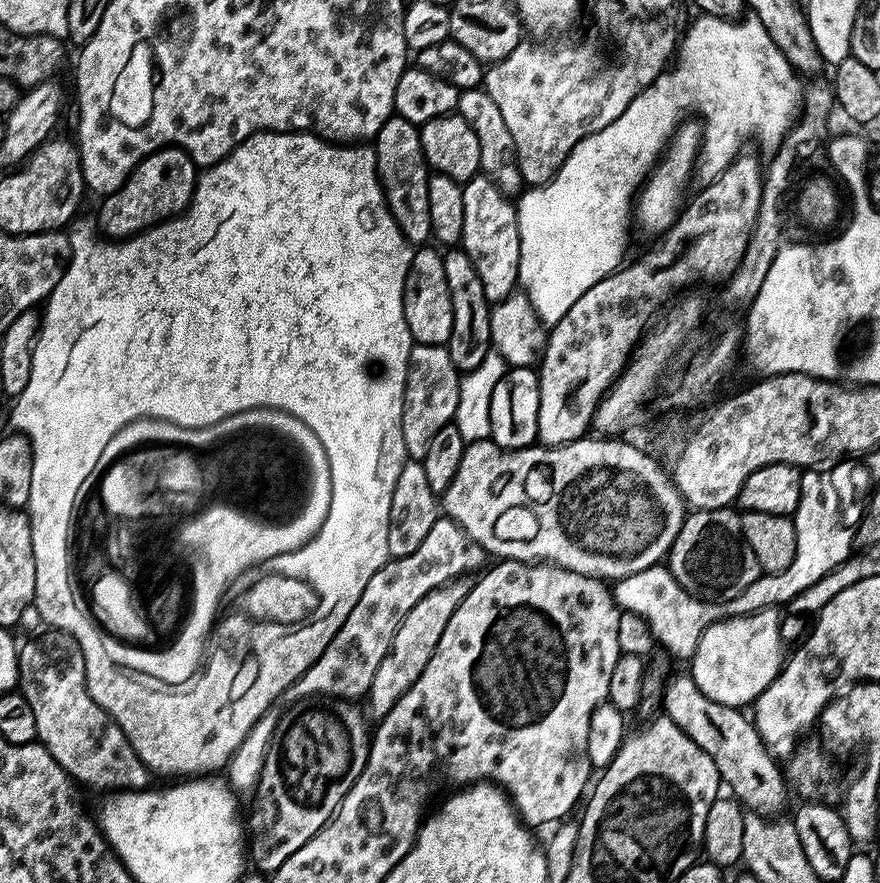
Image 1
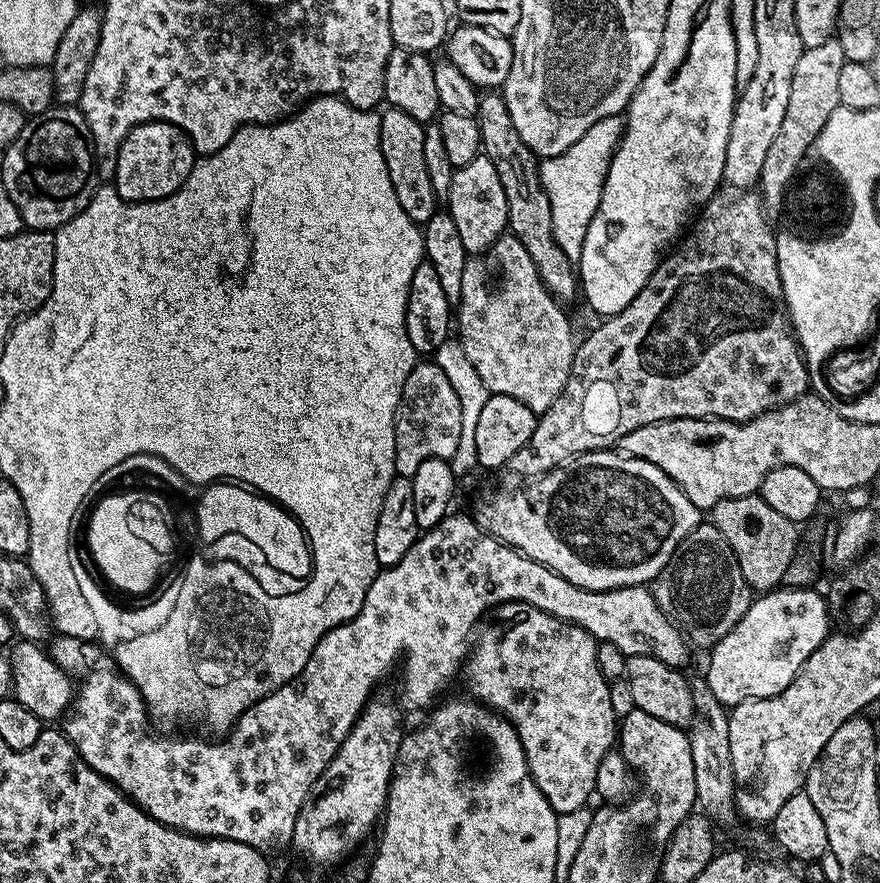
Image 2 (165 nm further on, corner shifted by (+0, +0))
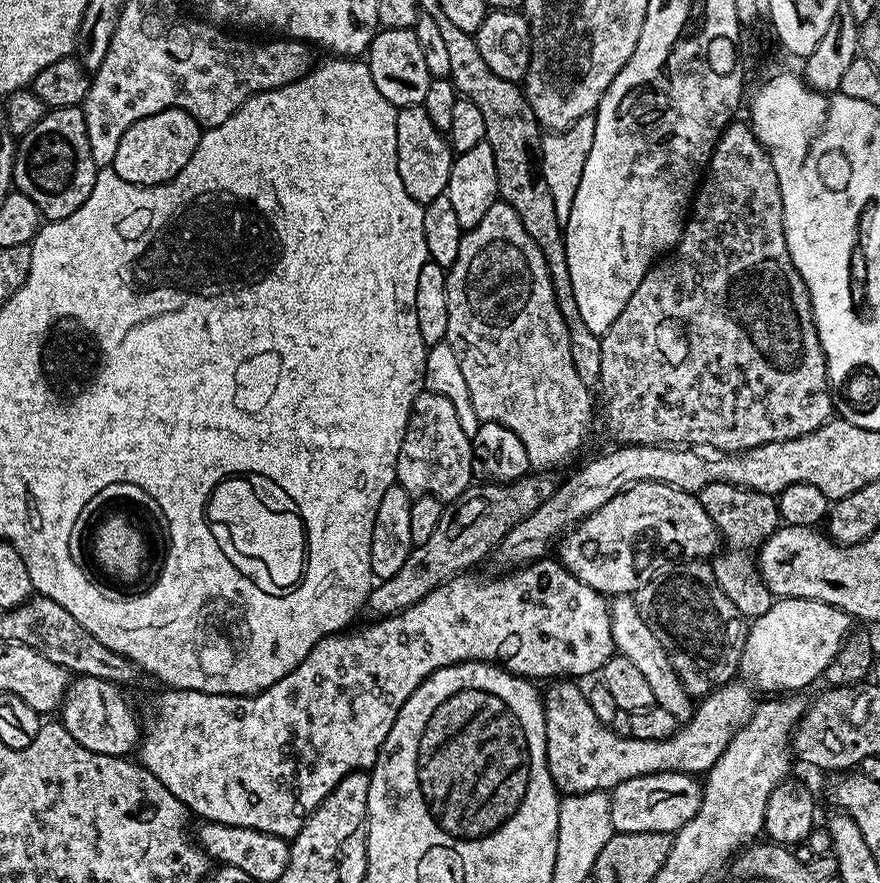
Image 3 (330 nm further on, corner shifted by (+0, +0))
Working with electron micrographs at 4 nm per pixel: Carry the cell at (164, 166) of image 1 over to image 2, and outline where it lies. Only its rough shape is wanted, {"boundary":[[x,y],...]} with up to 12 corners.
{"boundary":[[152,120],[126,134],[114,186],[135,204],[179,190],[187,132]]}

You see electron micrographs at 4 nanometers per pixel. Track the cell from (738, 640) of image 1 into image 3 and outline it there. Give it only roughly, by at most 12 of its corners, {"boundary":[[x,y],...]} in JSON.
{"boundary":[[773,599],[747,629],[739,675],[768,694],[819,681],[848,613]]}

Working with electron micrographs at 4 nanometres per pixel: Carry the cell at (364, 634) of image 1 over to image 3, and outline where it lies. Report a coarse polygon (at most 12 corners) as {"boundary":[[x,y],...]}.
{"boundary":[[552,558],[453,576],[255,696],[160,690],[138,763],[201,821],[298,835],[430,673],[599,673]]}

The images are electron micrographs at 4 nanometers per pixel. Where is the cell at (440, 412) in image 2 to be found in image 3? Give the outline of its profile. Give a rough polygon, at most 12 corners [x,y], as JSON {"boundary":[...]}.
{"boundary":[[417,396],[396,483],[455,502],[472,487],[472,442],[450,398]]}

